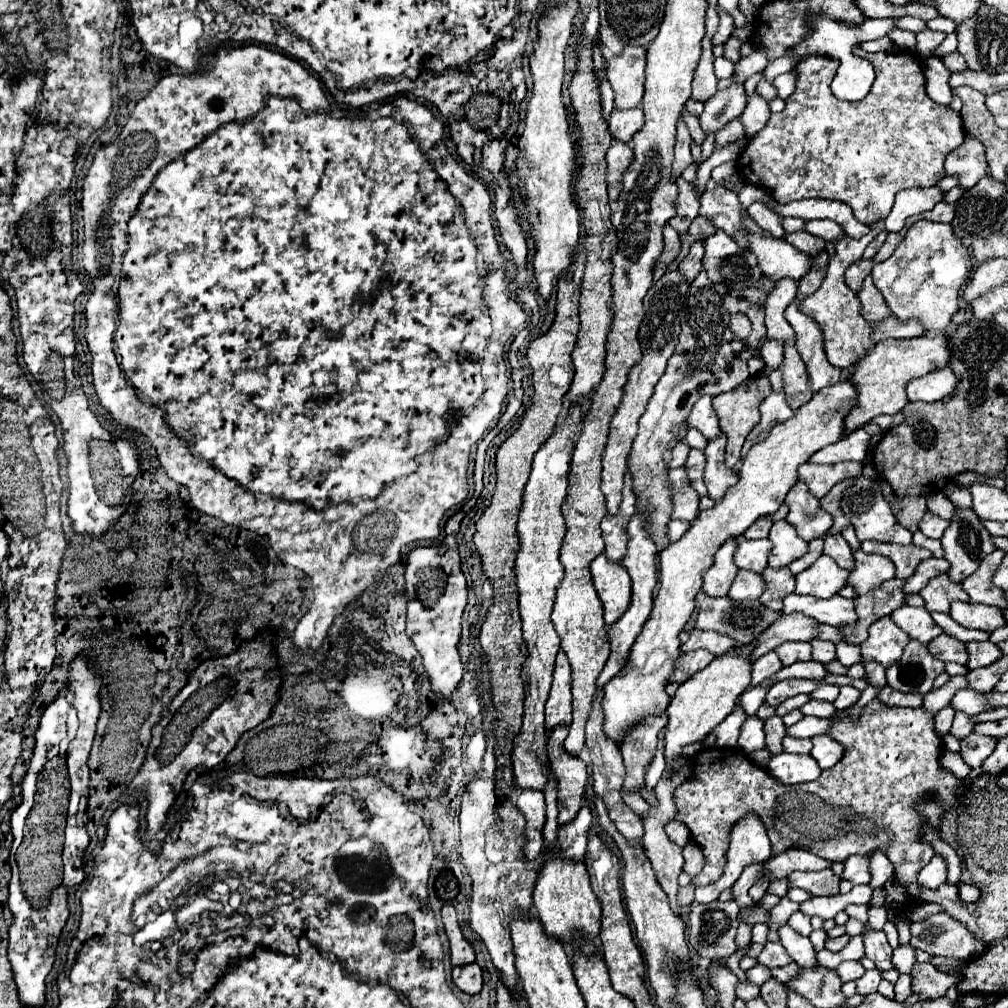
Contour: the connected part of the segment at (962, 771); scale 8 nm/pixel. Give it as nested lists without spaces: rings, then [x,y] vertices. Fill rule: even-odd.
[[[945,752],[943,756],[941,756],[941,766],[945,768],[945,770],[949,770],[949,772],[953,772],[957,778],[965,778],[965,776],[969,776],[969,772],[971,772],[971,768],[965,764],[965,760],[963,760],[963,756],[959,754],[959,752]]]

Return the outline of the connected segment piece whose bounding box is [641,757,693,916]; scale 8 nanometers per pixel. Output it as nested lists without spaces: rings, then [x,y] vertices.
[[[684,757],[679,759],[679,764],[680,767],[675,770],[673,774],[669,774],[667,770],[664,771],[655,787],[657,804],[655,804],[655,806],[649,806],[647,816],[641,818],[641,822],[643,822],[643,836],[641,836],[641,840],[643,840],[645,852],[647,852],[647,856],[649,856],[651,864],[653,864],[653,870],[655,870],[655,876],[657,876],[659,884],[661,884],[661,888],[665,890],[665,894],[667,894],[667,898],[669,898],[671,910],[673,910],[677,916],[681,916],[681,908],[679,908],[679,904],[677,904],[677,890],[679,890],[677,878],[679,878],[679,874],[683,872],[683,854],[681,854],[683,848],[677,846],[675,842],[671,842],[671,840],[667,838],[665,826],[667,826],[671,820],[675,820],[675,816],[677,816],[677,806],[675,806],[675,802],[673,802],[673,792],[675,788],[679,788],[679,784],[687,782],[689,778],[693,778],[693,766],[691,766]]]

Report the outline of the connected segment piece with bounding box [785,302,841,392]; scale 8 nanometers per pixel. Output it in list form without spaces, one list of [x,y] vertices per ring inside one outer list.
[[[793,302],[785,310],[785,318],[795,330],[797,350],[807,366],[811,392],[819,392],[821,388],[825,388],[829,384],[837,384],[841,380],[841,370],[827,362],[825,352],[823,352],[819,326],[813,320],[805,318],[803,312],[797,310],[797,302]]]

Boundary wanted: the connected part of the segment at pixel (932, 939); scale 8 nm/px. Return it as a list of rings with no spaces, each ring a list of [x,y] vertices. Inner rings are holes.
[[[945,912],[931,916],[925,924],[911,924],[911,946],[933,956],[953,956],[961,960],[971,960],[971,956],[979,956],[985,950],[983,940]]]

